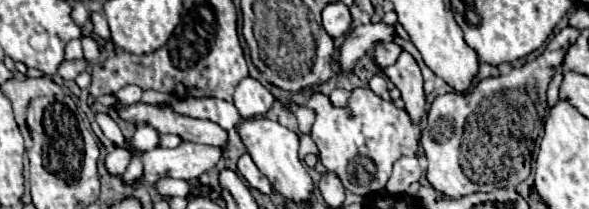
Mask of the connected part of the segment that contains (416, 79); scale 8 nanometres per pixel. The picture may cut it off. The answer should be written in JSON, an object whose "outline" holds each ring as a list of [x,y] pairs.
{"outline":[[[402,51],[398,61],[390,67],[384,67],[382,73],[400,89],[402,99],[406,103],[406,111],[412,117],[412,121],[422,119],[426,101],[422,91],[422,73],[416,59],[408,51]]]}

